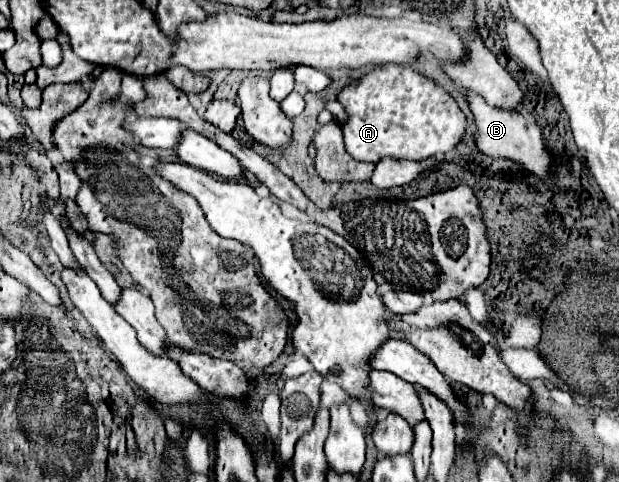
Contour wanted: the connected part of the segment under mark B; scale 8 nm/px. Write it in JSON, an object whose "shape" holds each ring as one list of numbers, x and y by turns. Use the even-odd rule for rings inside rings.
{"shape":[[463,92,463,94,469,104,469,110,475,118,475,144,483,154,493,156,493,158,513,160,513,162,521,164,523,168,529,168,529,172,533,172,541,178,549,174,551,154,543,146,543,136,541,136,539,126,535,122,527,120,527,116,521,112,521,106,517,106,513,110,495,108,495,106,489,106,485,102,485,98,481,98,477,94,471,94,471,92]]}

